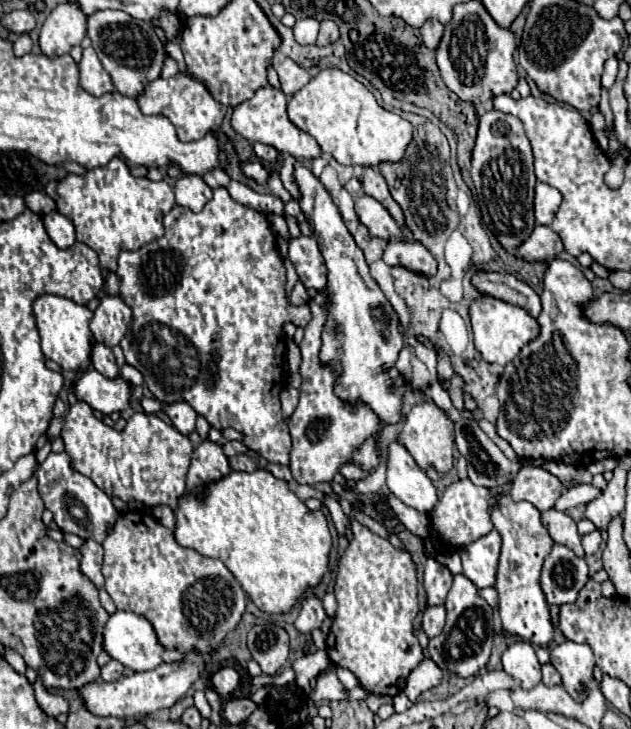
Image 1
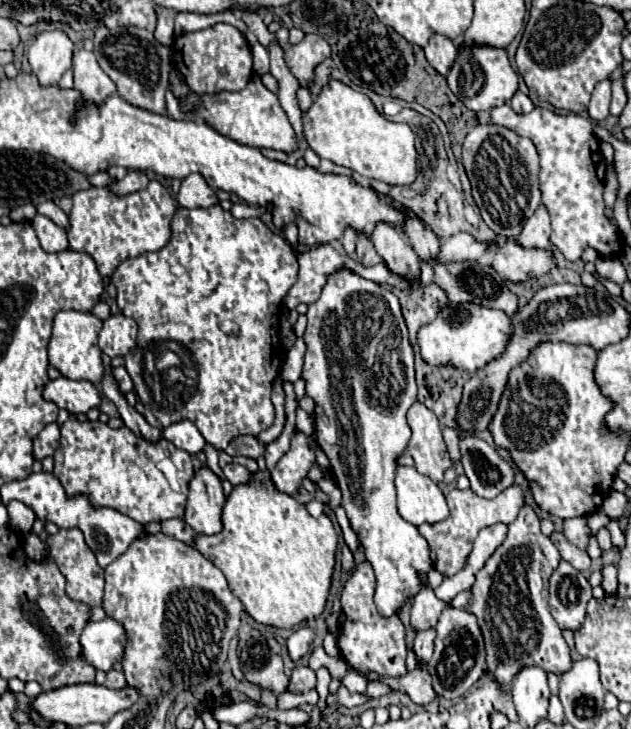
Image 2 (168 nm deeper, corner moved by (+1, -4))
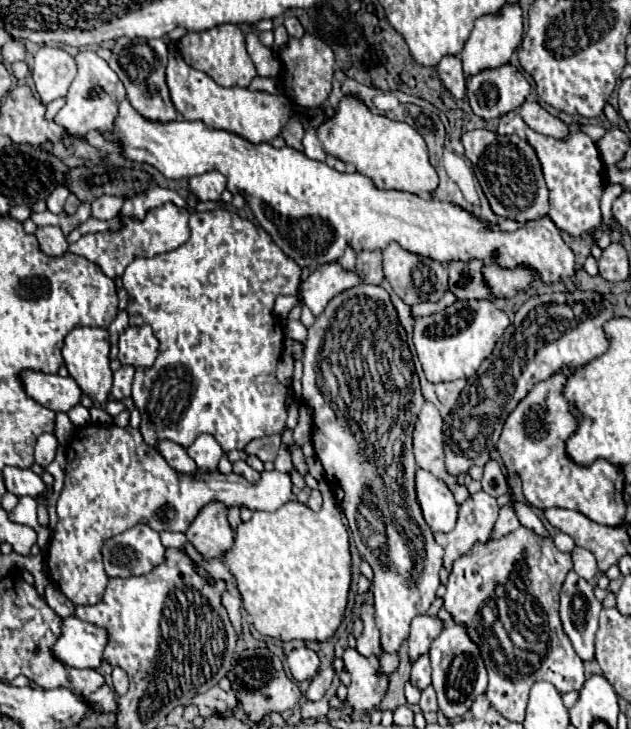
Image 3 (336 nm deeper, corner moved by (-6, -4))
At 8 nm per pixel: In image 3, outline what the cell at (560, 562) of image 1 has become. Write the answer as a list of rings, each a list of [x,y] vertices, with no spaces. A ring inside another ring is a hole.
[[[575,571],[567,573],[561,589],[561,623],[567,637],[573,643],[577,655],[585,659],[593,659],[593,639],[597,633],[601,603],[593,595],[593,587],[587,585]]]

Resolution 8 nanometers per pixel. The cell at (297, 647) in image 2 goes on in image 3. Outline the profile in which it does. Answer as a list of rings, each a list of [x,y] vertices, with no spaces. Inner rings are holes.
[[[297,647],[289,653],[287,657],[287,663],[289,663],[289,669],[291,669],[291,675],[295,681],[305,681],[305,679],[311,679],[317,669],[319,669],[319,657],[313,649],[307,649],[307,647]]]

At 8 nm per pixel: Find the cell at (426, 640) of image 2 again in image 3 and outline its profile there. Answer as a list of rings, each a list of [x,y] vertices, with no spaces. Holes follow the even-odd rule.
[[[429,653],[421,655],[411,669],[411,681],[419,687],[425,689],[427,685],[431,685],[431,669],[429,669]]]

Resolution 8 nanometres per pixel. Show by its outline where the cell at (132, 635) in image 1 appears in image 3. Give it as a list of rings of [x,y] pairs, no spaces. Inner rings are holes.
[[[77,617],[63,619],[63,633],[53,647],[59,661],[77,669],[97,669],[103,659],[103,649],[109,643],[107,629],[85,623]]]

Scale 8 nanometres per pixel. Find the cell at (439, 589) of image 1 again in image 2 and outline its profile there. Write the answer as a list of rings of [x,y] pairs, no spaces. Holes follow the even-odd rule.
[[[422,589],[422,593],[418,593],[418,597],[412,603],[412,611],[410,611],[410,625],[416,631],[426,631],[432,629],[438,623],[438,617],[442,613],[446,605],[442,601],[438,601],[438,597],[434,597],[432,589]]]

